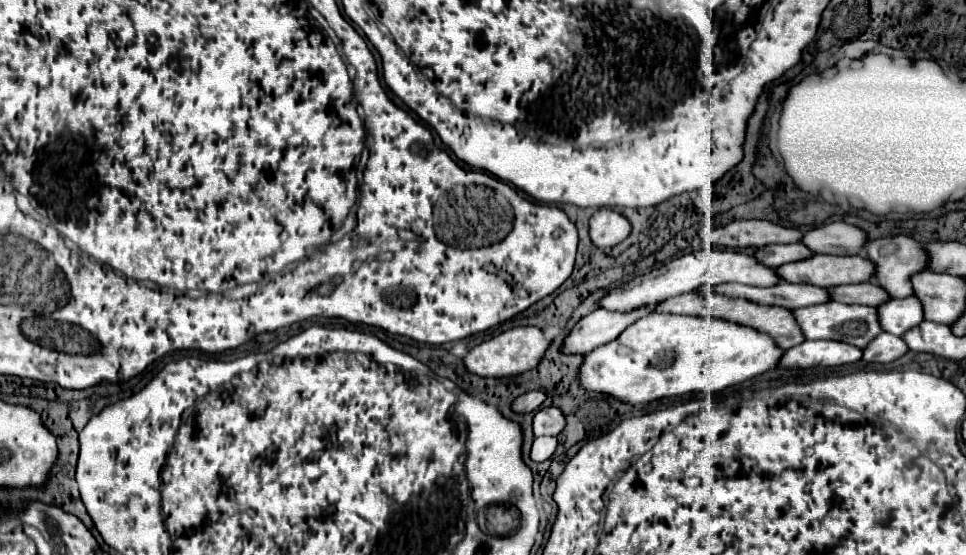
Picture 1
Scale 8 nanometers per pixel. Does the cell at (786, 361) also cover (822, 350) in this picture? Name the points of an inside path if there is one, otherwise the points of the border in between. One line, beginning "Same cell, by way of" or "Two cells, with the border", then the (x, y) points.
Same cell, by way of (811, 356)

